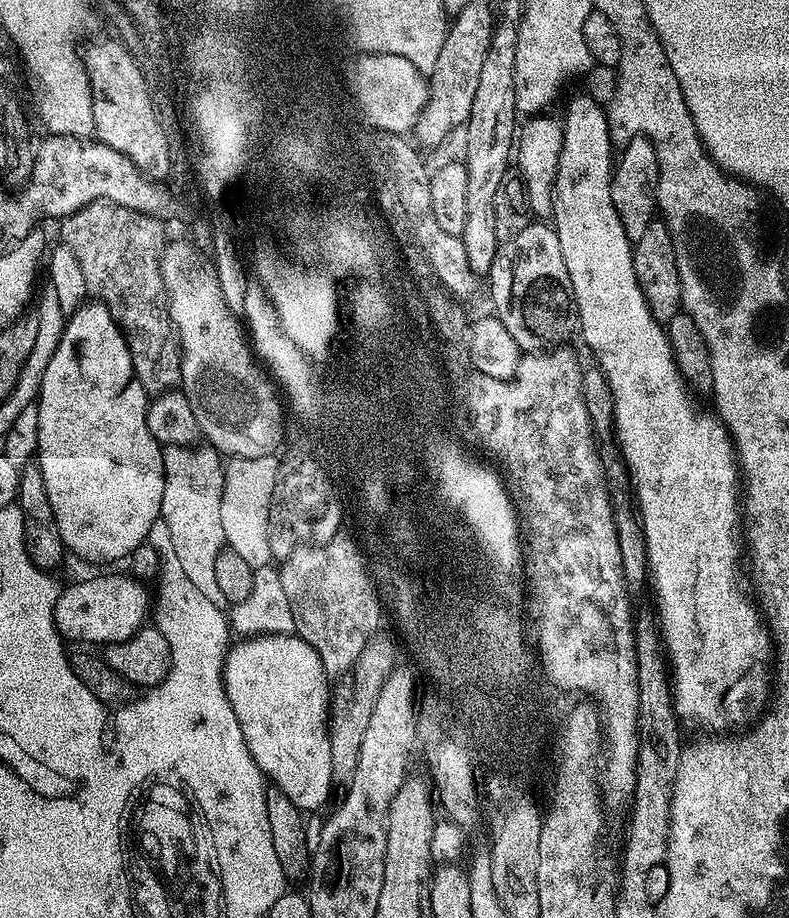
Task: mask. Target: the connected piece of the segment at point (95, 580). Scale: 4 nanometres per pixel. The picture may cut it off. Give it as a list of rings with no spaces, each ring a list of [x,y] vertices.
[[[104,574],[102,576],[94,576],[82,582],[78,582],[70,587],[68,585],[61,591],[58,602],[55,603],[55,628],[59,630],[61,637],[65,640],[72,640],[74,642],[86,642],[88,644],[100,644],[99,646],[107,646],[109,644],[117,644],[118,642],[129,640],[136,632],[145,625],[147,612],[150,612],[150,604],[148,608],[148,592],[147,588],[141,581],[137,580],[128,574]]]

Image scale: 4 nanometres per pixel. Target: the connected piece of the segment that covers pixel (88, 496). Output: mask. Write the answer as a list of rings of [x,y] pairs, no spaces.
[[[84,302],[79,305],[65,319],[64,330],[60,335],[57,348],[53,356],[46,363],[45,373],[42,374],[38,399],[35,401],[36,417],[36,456],[42,470],[42,482],[46,482],[46,498],[50,516],[56,519],[54,531],[60,536],[61,542],[69,553],[72,552],[80,560],[89,560],[92,564],[112,564],[115,560],[123,561],[135,550],[138,545],[148,539],[148,527],[160,519],[160,507],[162,506],[162,490],[164,489],[164,453],[162,446],[150,434],[150,426],[146,426],[146,414],[150,397],[145,392],[142,382],[134,374],[134,366],[130,358],[128,344],[124,341],[124,334],[116,324],[116,319],[110,314],[110,310],[99,302]]]

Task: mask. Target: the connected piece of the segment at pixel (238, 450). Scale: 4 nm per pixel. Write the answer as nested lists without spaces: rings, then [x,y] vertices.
[[[169,243],[160,257],[164,295],[168,297],[168,317],[172,320],[176,338],[180,341],[180,388],[190,402],[190,410],[194,410],[194,418],[198,418],[201,437],[217,452],[228,458],[273,455],[280,439],[283,441],[286,436],[286,412],[277,389],[269,382],[250,353],[245,333],[236,316],[224,304],[223,294],[205,262],[192,257],[192,244],[185,243]]]

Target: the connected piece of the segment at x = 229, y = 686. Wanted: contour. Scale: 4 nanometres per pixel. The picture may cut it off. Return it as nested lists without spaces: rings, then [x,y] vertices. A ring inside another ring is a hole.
[[[295,634],[262,635],[243,639],[241,642],[233,643],[229,647],[228,655],[224,660],[224,689],[230,698],[230,706],[234,706],[234,718],[238,718],[238,726],[242,726],[242,738],[246,738],[246,746],[254,758],[254,762],[260,767],[260,771],[264,773],[274,787],[282,790],[282,794],[286,794],[286,798],[290,798],[290,802],[294,802],[294,806],[298,806],[305,813],[322,807],[327,802],[328,795],[332,792],[334,769],[332,766],[332,755],[330,754],[330,738],[328,737],[330,691],[328,692],[324,680],[326,681],[326,673],[317,658],[316,652],[309,647],[304,639]]]

